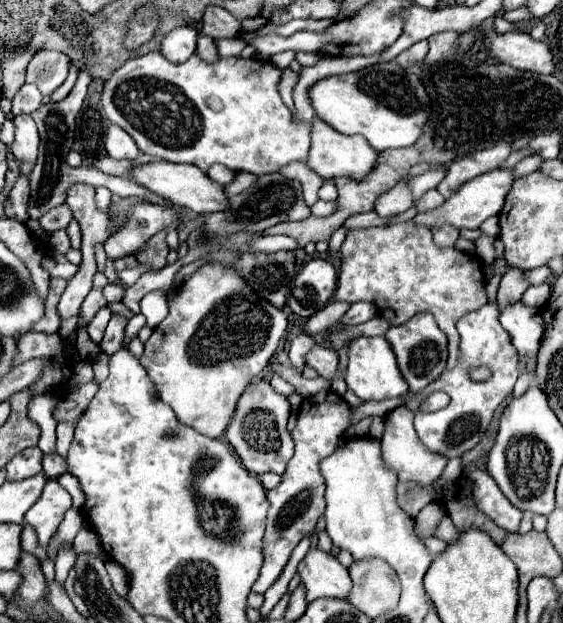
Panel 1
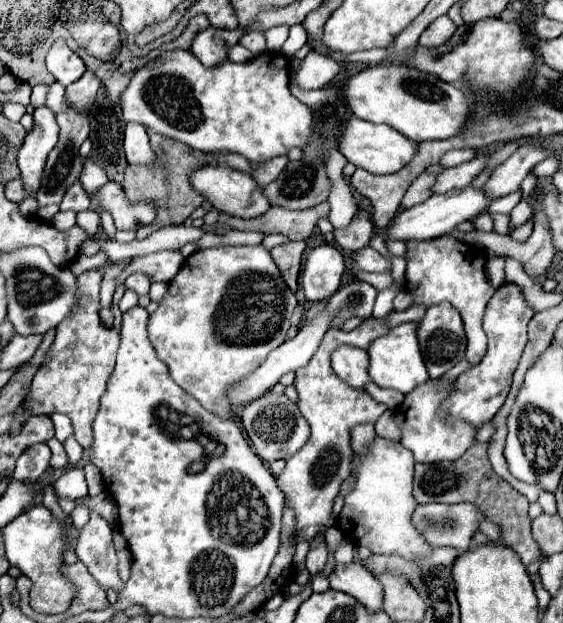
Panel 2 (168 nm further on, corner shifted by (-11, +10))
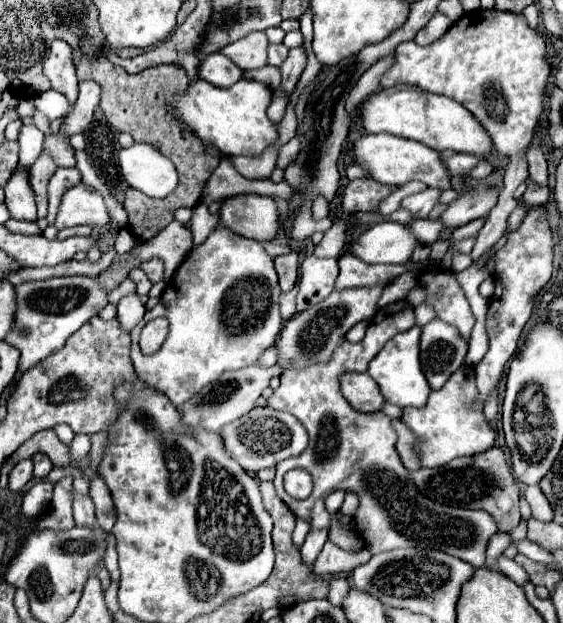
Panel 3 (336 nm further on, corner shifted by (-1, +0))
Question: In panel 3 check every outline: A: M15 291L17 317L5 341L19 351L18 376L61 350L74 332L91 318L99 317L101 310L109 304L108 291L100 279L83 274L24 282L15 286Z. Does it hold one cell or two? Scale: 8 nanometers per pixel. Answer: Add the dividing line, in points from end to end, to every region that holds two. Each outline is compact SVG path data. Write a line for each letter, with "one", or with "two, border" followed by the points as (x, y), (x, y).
A: one

